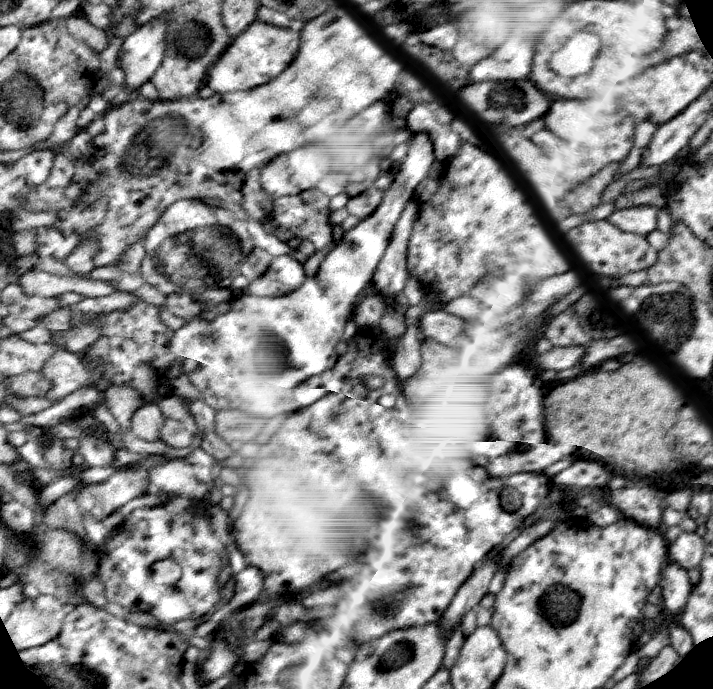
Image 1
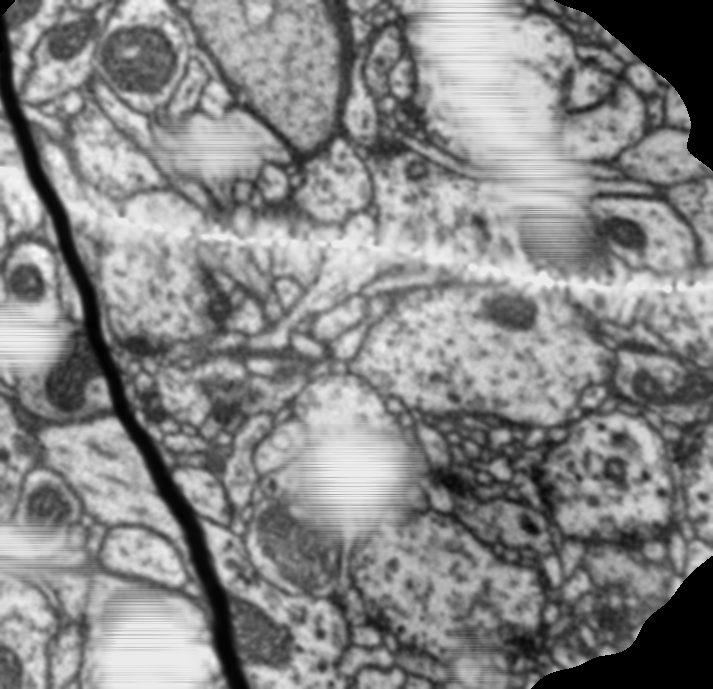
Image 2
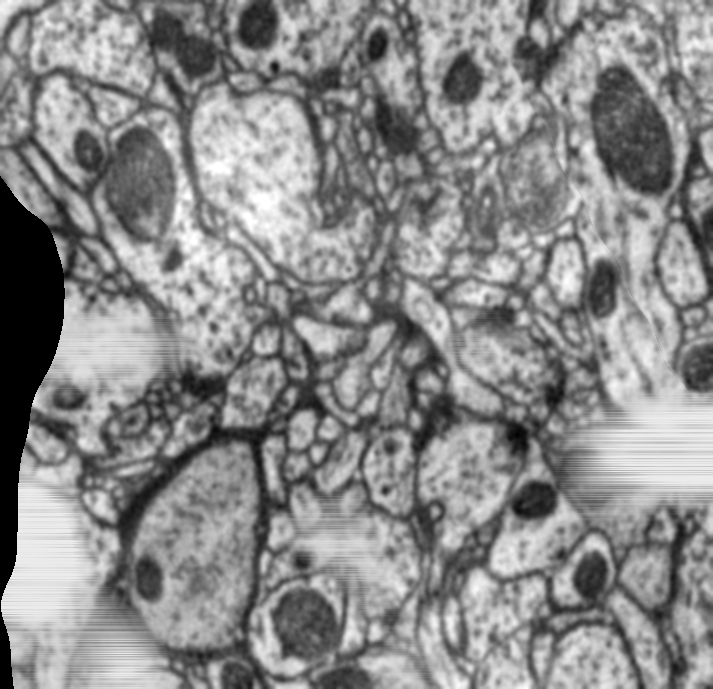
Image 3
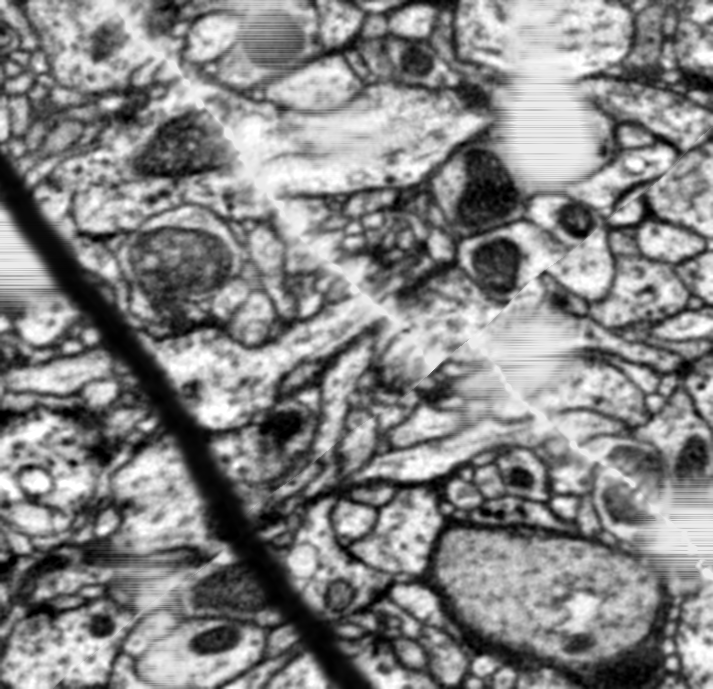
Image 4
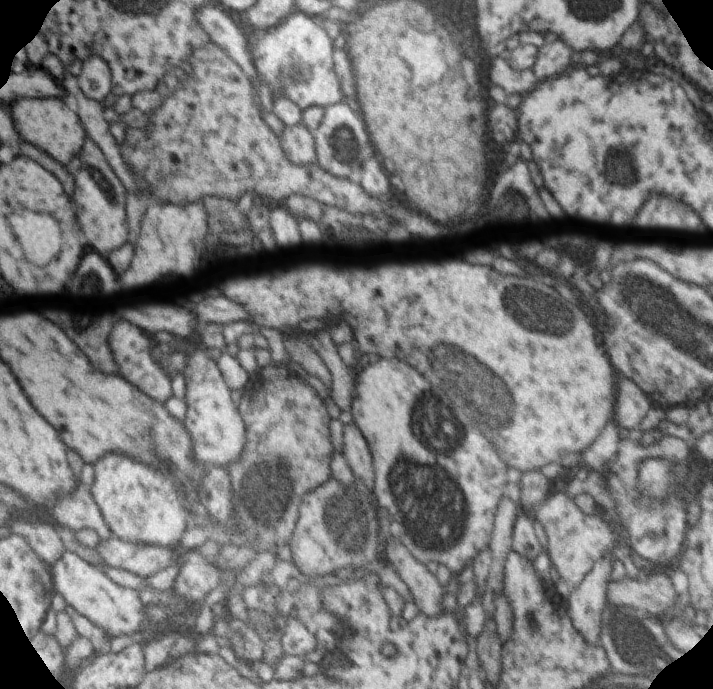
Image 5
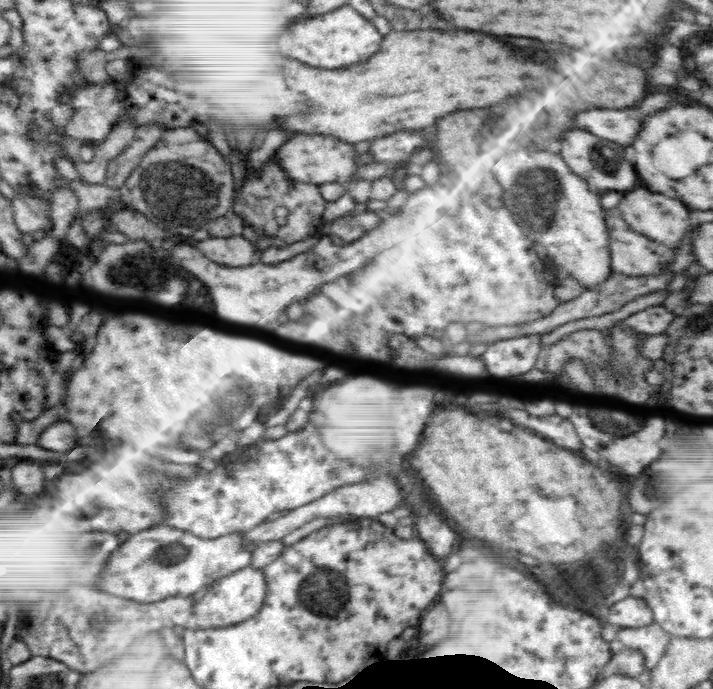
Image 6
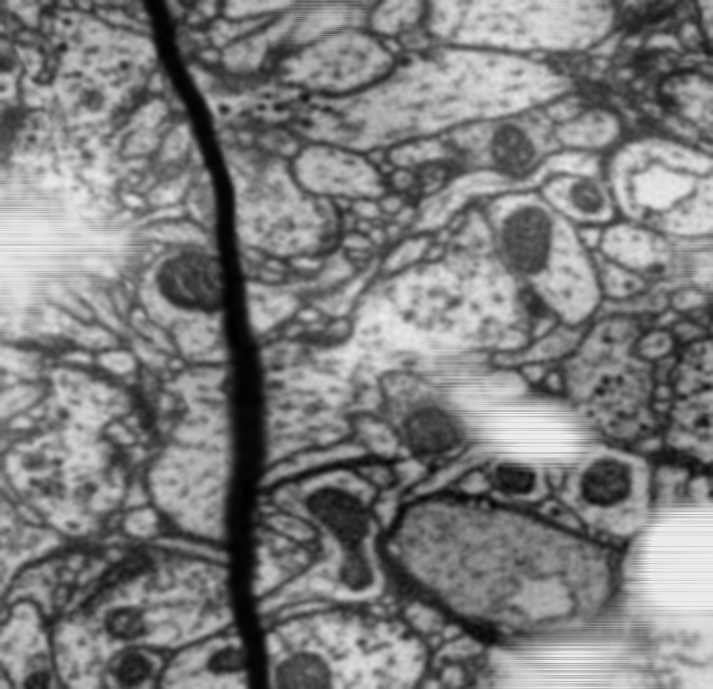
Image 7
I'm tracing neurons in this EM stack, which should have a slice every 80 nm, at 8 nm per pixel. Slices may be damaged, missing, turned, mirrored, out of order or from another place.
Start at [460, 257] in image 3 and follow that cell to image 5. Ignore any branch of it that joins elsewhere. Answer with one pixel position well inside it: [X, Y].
[355, 448]

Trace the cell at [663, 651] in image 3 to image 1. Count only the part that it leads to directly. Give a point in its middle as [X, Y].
[514, 59]

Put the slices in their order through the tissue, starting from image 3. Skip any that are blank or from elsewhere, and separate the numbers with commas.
3, 2, 4, 1, 6, 7, 5

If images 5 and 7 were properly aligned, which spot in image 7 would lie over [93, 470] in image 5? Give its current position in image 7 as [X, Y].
[399, 51]

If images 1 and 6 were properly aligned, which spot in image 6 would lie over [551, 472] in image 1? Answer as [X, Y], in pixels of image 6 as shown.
[383, 468]

